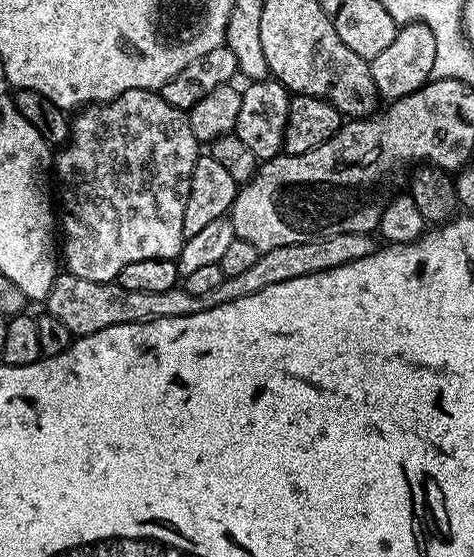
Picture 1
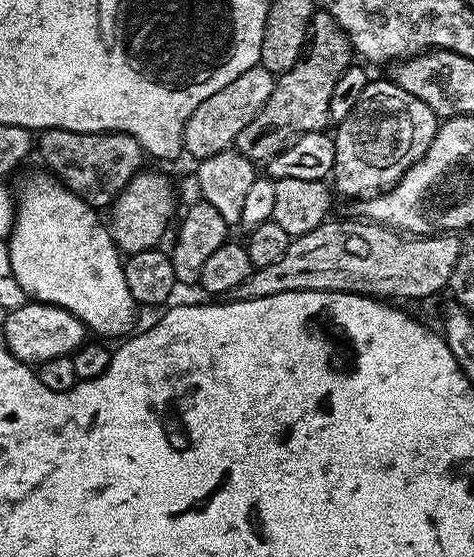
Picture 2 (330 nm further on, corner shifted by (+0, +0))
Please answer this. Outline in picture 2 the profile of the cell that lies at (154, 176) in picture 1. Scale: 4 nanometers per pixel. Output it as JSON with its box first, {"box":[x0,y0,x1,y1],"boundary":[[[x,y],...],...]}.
{"box":[110,170,178,254],"boundary":[[[141,170],[125,188],[117,194],[116,200],[110,206],[112,220],[110,219],[110,231],[112,240],[121,253],[131,254],[150,250],[157,247],[160,239],[168,232],[168,223],[177,215],[178,188],[168,176],[160,172],[148,172]]]}

